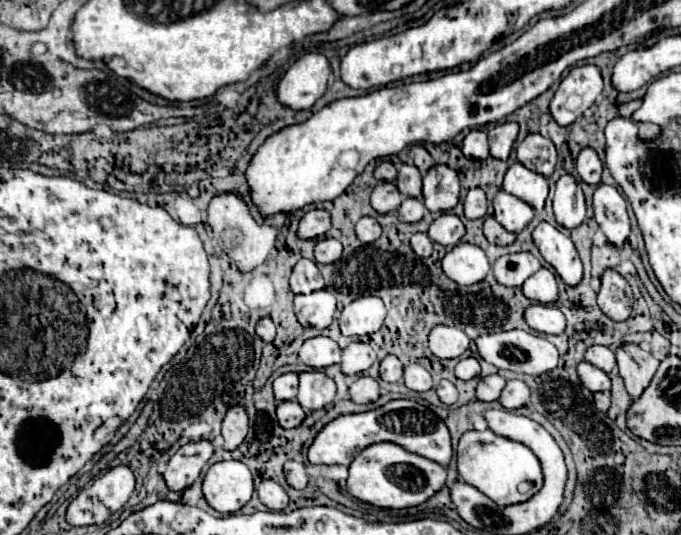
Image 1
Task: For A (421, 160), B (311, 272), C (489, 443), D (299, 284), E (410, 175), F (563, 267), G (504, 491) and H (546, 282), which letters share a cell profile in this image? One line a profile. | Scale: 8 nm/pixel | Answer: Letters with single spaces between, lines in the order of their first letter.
A
B D
C G
E
F
H

